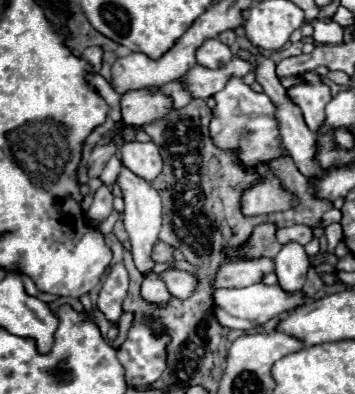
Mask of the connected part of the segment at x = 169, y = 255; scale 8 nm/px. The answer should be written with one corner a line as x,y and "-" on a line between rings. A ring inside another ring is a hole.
158,242
154,252
152,252
152,258
154,258
154,262
172,262
174,260
174,250
176,248
172,248
166,242

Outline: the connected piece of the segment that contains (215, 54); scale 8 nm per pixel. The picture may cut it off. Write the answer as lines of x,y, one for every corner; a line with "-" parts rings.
206,40
196,52
198,64
206,66
206,68
220,68
220,66
228,64
232,58
234,58
232,50
226,44
222,44
220,40

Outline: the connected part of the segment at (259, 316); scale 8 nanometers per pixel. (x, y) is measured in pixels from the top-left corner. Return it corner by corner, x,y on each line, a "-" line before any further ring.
252,284
246,288
218,288
212,292
214,298
214,318
220,326
224,328
232,328
232,330
250,330
254,326
266,324
270,318
292,310
296,306
300,306
304,302
304,294
302,292
282,292
280,286
266,286
266,284

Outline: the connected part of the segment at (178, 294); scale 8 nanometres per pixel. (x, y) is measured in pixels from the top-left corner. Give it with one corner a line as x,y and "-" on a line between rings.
166,270
166,272
162,272
162,280
166,282
170,294
178,300
190,298
200,284
198,276
194,276
190,272
182,272
182,270

